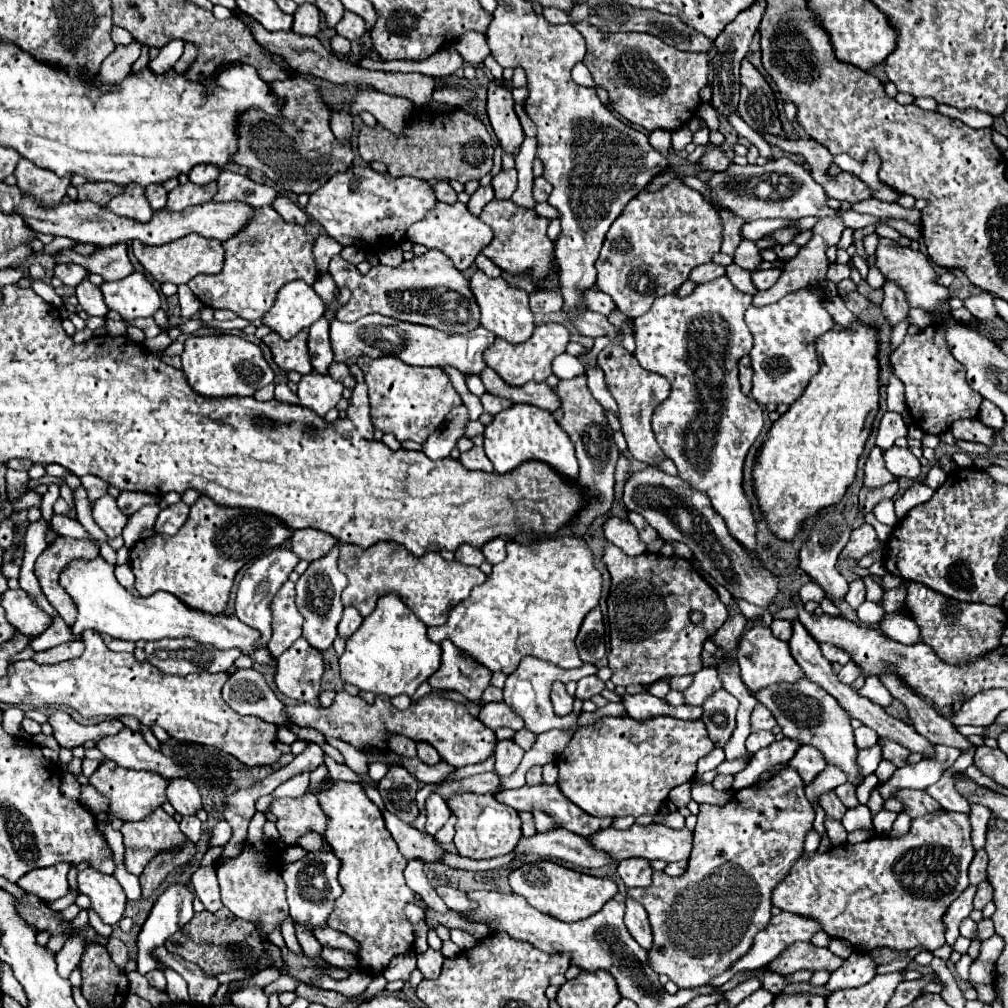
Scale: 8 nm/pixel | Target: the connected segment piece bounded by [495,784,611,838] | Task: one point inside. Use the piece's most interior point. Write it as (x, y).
(548, 797)

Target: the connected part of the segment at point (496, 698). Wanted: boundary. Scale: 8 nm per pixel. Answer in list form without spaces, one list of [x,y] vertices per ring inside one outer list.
[[[490,685],[483,693],[481,702],[473,701],[471,702],[477,705],[479,708],[481,708],[483,705],[489,702],[501,702],[501,701],[503,701],[503,690]]]

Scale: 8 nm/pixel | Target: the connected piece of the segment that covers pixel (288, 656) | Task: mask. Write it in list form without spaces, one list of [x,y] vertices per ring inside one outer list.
[[[303,638],[277,658],[275,686],[281,694],[319,706],[319,682],[323,674],[323,658]]]

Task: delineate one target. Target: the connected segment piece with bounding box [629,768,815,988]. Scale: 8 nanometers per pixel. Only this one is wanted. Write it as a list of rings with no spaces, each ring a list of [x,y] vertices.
[[[785,768],[781,774],[769,778],[769,780],[761,780],[749,788],[743,788],[739,792],[733,794],[731,802],[727,806],[711,806],[711,804],[701,804],[701,812],[697,816],[697,826],[695,826],[695,840],[693,840],[693,852],[689,858],[689,866],[687,872],[683,876],[671,878],[667,874],[661,872],[653,872],[653,884],[649,888],[639,888],[639,890],[629,890],[631,898],[637,898],[643,908],[649,914],[649,922],[651,922],[651,932],[653,932],[653,946],[647,952],[649,958],[649,966],[653,970],[657,970],[657,974],[665,974],[669,976],[679,988],[699,988],[703,984],[709,982],[709,978],[715,978],[717,974],[723,974],[737,958],[741,958],[741,954],[745,954],[749,950],[749,946],[753,944],[753,934],[757,934],[757,930],[763,930],[769,924],[771,918],[771,892],[773,886],[777,886],[785,874],[789,874],[793,862],[801,856],[803,852],[803,840],[805,840],[805,830],[813,828],[813,820],[815,820],[815,810],[811,806],[811,802],[805,796],[805,784],[801,782],[801,776],[797,774],[797,770],[793,768]]]

